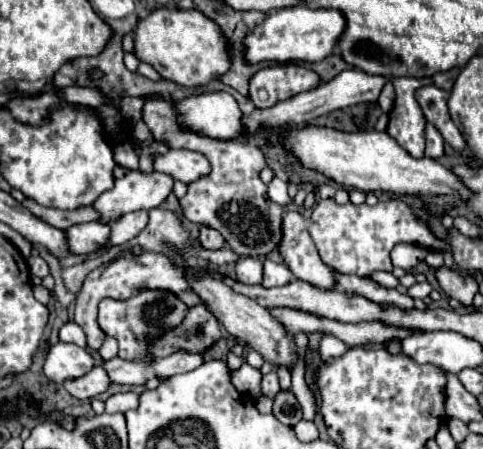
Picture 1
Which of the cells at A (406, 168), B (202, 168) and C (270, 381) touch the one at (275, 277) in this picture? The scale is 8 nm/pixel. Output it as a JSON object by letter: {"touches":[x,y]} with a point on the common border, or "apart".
{"A":"apart","B":"apart","C":"apart"}

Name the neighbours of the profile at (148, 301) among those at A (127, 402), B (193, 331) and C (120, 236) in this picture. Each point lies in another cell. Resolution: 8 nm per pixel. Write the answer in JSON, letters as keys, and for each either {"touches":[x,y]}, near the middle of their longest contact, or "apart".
{"A":"apart","B":{"touches":[166,332]},"C":"apart"}

